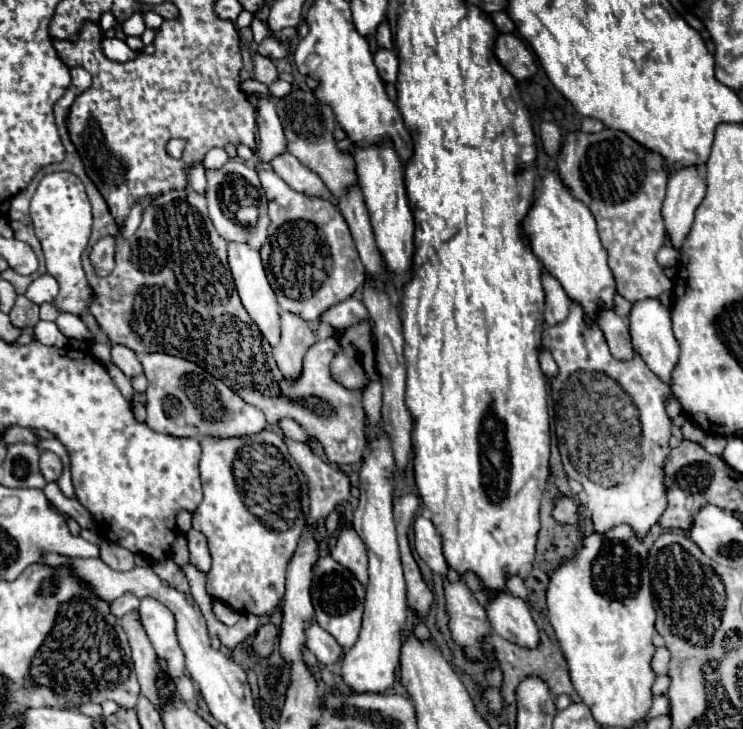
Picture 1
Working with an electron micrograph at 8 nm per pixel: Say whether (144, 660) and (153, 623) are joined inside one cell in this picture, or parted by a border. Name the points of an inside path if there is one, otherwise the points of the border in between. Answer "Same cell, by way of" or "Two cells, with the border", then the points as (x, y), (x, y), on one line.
Two cells, with the border (138, 610), (138, 617), (140, 617), (143, 628), (159, 660)

